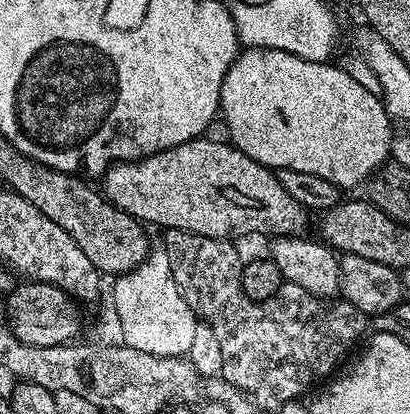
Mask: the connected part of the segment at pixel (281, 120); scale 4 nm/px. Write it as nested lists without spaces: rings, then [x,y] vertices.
[[[247,48],[240,52],[229,72],[225,72],[219,101],[221,122],[231,133],[231,145],[276,172],[309,172],[309,176],[321,176],[340,188],[362,187],[391,158],[393,119],[383,107],[382,97],[370,85],[362,86],[349,71],[331,65],[330,61],[314,62],[269,48]]]

